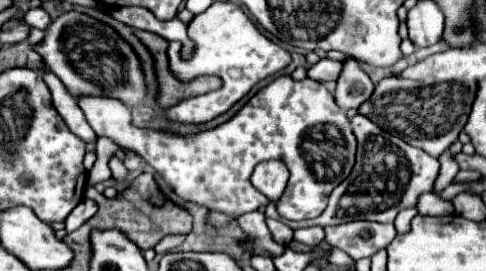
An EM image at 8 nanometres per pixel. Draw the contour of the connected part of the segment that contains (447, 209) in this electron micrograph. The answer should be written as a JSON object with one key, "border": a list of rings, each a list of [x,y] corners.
{"border":[[[427,192],[427,194],[421,196],[417,210],[423,216],[447,216],[447,214],[453,214],[453,204],[447,202],[447,200],[441,200],[433,192]]]}

